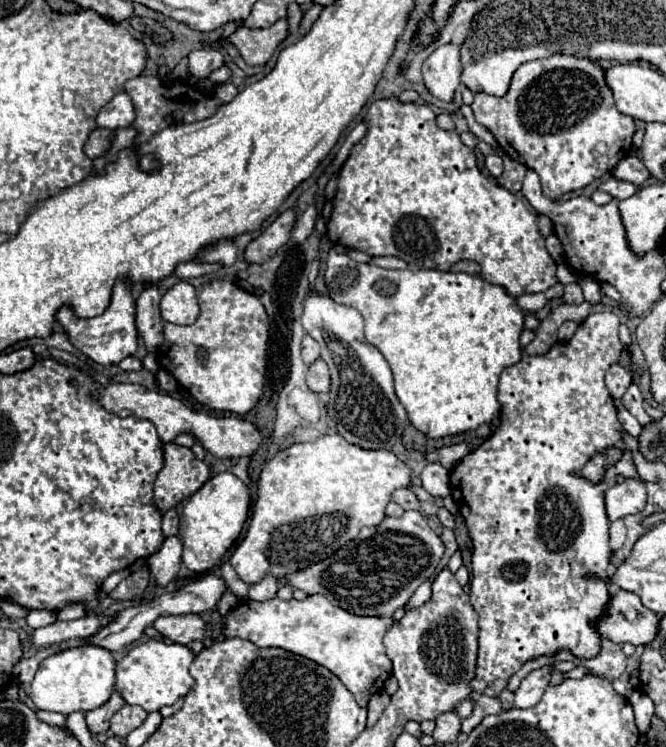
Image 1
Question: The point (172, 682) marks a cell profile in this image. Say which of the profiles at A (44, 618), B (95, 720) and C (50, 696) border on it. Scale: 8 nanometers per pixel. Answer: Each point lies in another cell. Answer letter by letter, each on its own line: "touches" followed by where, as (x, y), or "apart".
A: apart
B: touches (121, 696)
C: touches (114, 674)

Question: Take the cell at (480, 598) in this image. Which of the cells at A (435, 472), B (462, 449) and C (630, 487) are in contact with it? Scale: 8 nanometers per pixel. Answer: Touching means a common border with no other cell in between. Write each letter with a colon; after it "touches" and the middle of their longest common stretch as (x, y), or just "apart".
A: touches (449, 482)
B: touches (460, 459)
C: touches (604, 502)

